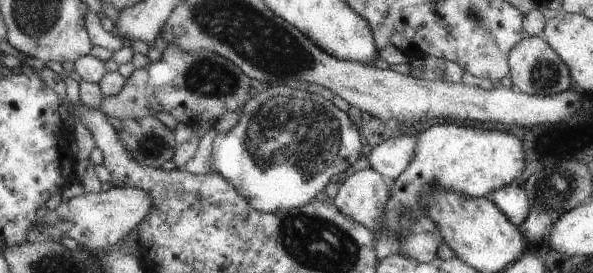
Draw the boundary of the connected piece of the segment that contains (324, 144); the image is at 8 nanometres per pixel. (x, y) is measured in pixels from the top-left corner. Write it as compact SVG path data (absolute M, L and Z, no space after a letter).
M283 84L273 88L267 85L261 93L253 96L252 99L244 105L238 116L238 122L233 127L229 128L225 133L221 133L217 130L212 139L210 151L211 157L208 161L210 170L208 172L216 173L218 176L223 177L224 180L248 202L248 205L253 209L256 209L258 212L276 213L277 208L287 209L290 207L301 207L308 204L311 200L314 200L316 194L325 188L325 184L329 182L331 176L335 177L335 174L343 174L343 170L347 170L349 164L355 162L355 160L359 158L359 152L362 152L362 150L359 150L362 144L359 142L359 140L361 140L359 134L360 132L357 132L357 128L351 124L349 116L347 116L345 112L337 110L331 101L323 99L321 96L301 91L300 89L292 90Z

